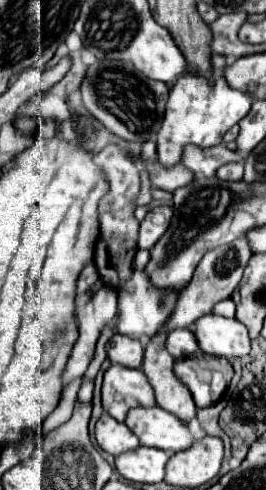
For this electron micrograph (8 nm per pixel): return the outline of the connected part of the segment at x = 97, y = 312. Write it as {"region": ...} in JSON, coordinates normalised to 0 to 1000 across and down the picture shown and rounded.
{"region":[[[380,586],[327,618],[289,627],[289,651],[297,651],[297,696],[267,720],[267,733],[252,741],[252,757],[237,765],[237,786],[252,786],[282,769],[312,769],[335,724],[350,720],[350,708],[402,659],[440,639],[440,602],[410,586]]]}

